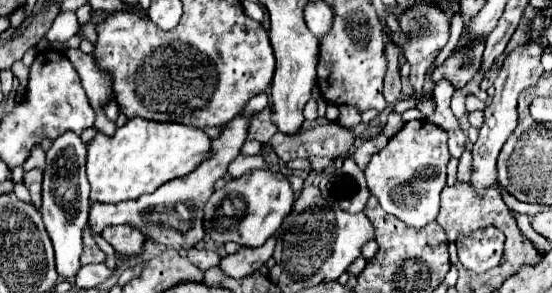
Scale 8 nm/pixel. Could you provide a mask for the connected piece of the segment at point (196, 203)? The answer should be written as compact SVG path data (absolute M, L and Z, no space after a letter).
M266 92L250 98L250 102L246 102L242 112L236 114L230 122L226 122L220 128L220 136L212 140L210 158L204 160L192 174L174 178L174 182L166 182L166 186L160 186L154 194L144 194L142 198L136 198L136 200L126 200L118 204L98 204L98 202L90 204L90 214L88 214L90 230L96 234L102 234L106 226L126 224L126 226L134 226L136 230L140 230L144 236L152 240L160 238L162 234L162 244L168 248L188 250L196 246L204 238L202 214L204 214L204 206L208 198L214 194L214 182L226 174L228 164L240 154L240 148L246 140L246 126L250 126L250 114L258 114L258 110L266 106L268 106Z

